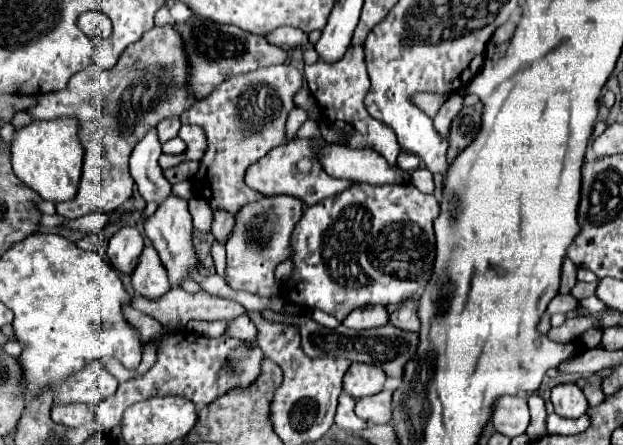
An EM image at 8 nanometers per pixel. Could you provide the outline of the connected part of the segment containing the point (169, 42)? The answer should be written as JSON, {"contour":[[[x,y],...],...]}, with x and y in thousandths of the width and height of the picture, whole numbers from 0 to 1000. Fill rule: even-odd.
{"contour":[[[266,56],[266,61],[241,65],[238,74],[231,74],[231,83],[222,97],[205,101],[199,119],[193,124],[193,137],[180,155],[164,160],[161,151],[141,151],[116,169],[106,200],[58,213],[58,236],[42,245],[48,263],[58,272],[119,263],[128,290],[125,294],[128,326],[135,330],[135,384],[132,384],[125,438],[116,452],[90,461],[90,479],[109,492],[122,492],[148,474],[177,479],[186,465],[193,465],[202,447],[209,447],[212,425],[215,425],[215,407],[205,384],[209,344],[215,326],[238,299],[238,290],[247,290],[266,263],[289,263],[299,245],[318,231],[315,213],[305,204],[302,178],[305,178],[305,137],[295,110],[295,88],[289,70],[283,70],[276,56]]]}

